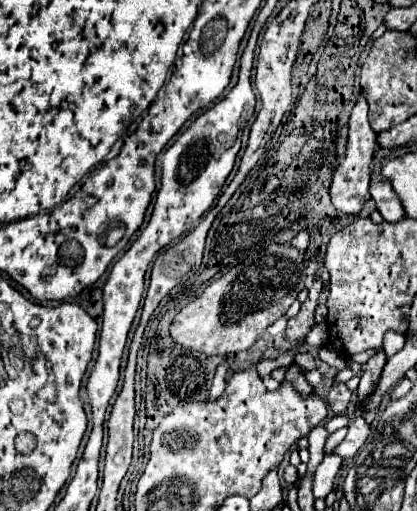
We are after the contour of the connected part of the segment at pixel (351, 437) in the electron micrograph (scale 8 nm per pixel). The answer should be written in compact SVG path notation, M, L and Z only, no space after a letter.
M358 416L354 422L348 424L348 436L342 440L342 444L334 450L334 454L342 456L344 460L354 458L354 454L364 446L366 438L370 434L370 424L364 420L364 416Z

